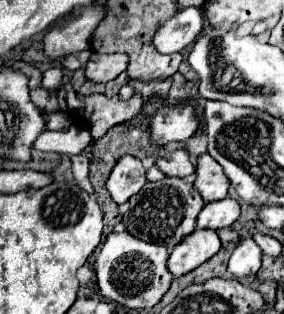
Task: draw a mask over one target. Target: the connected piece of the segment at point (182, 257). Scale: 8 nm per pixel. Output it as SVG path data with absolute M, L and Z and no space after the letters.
M196 229L182 243L178 243L168 257L168 269L174 277L182 277L194 271L198 265L208 261L220 251L220 237L212 229Z

